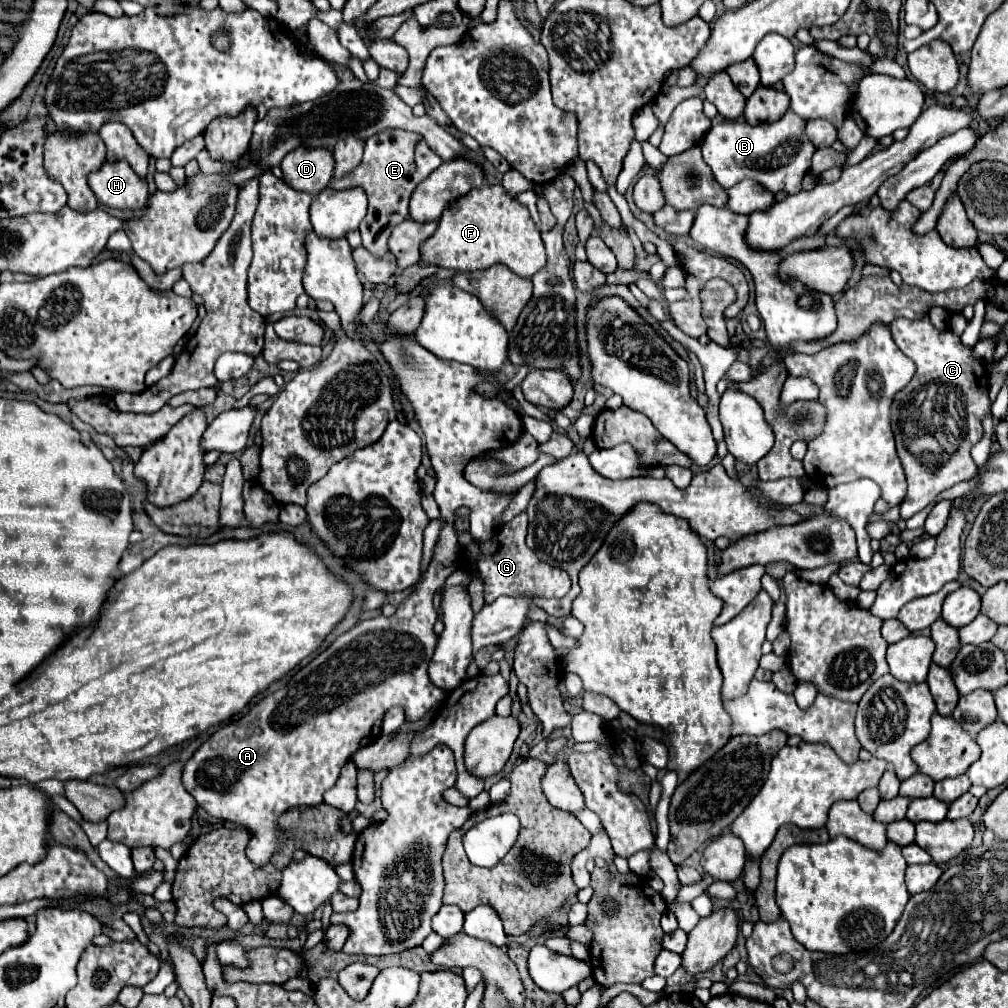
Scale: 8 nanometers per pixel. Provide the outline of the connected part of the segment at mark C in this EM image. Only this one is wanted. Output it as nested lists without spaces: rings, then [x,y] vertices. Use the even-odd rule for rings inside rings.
[[[929,316],[921,320],[897,318],[891,324],[891,336],[897,348],[917,366],[915,376],[895,396],[891,408],[897,452],[909,486],[899,514],[901,520],[909,520],[941,490],[977,474],[977,464],[969,452],[983,438],[981,420],[991,410],[991,400],[987,396],[985,364],[973,358],[973,348],[963,346],[957,334],[949,330],[939,332],[929,322]],[[929,444],[949,444],[949,450],[933,452]]]

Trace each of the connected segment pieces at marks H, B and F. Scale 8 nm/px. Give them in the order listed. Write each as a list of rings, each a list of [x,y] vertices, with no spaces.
[[[125,160],[105,162],[99,170],[91,172],[89,186],[97,200],[109,208],[143,210],[149,198],[147,182]]]
[[[793,110],[771,124],[751,126],[743,120],[725,120],[715,124],[701,142],[701,152],[705,162],[711,166],[717,182],[727,190],[739,184],[741,180],[755,180],[769,188],[771,192],[801,192],[803,176],[811,170],[811,158],[815,154],[815,146],[805,136],[805,120],[799,118]]]
[[[483,186],[469,194],[465,194],[461,200],[455,200],[441,216],[439,226],[431,238],[427,238],[421,244],[421,264],[425,266],[439,266],[459,272],[475,272],[475,270],[487,270],[495,264],[505,264],[507,268],[513,268],[513,272],[521,278],[531,278],[545,266],[545,248],[541,240],[541,232],[535,226],[535,222],[529,216],[529,210],[519,204],[515,198],[505,194],[505,190],[497,186]]]

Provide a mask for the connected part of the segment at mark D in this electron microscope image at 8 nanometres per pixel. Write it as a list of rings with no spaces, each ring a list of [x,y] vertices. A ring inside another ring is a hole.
[[[295,148],[281,162],[285,182],[299,192],[319,192],[333,178],[335,160],[329,148]]]

